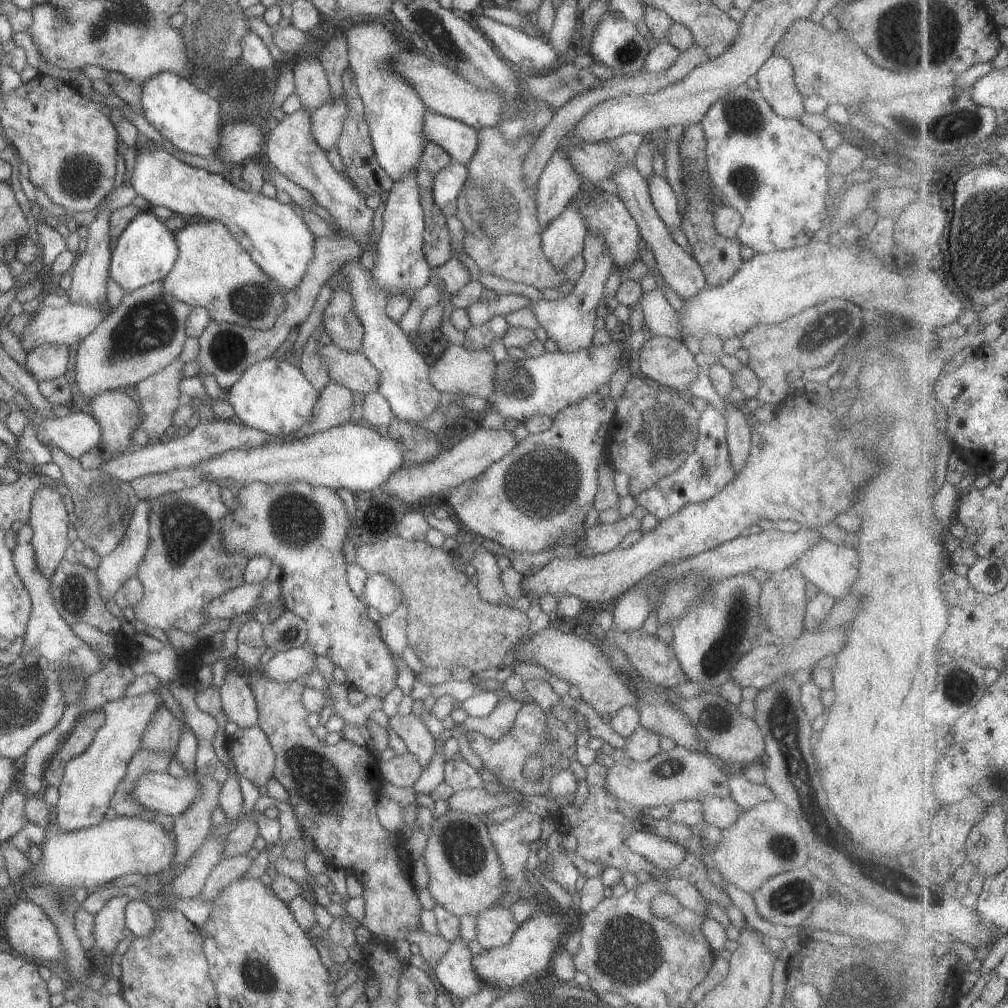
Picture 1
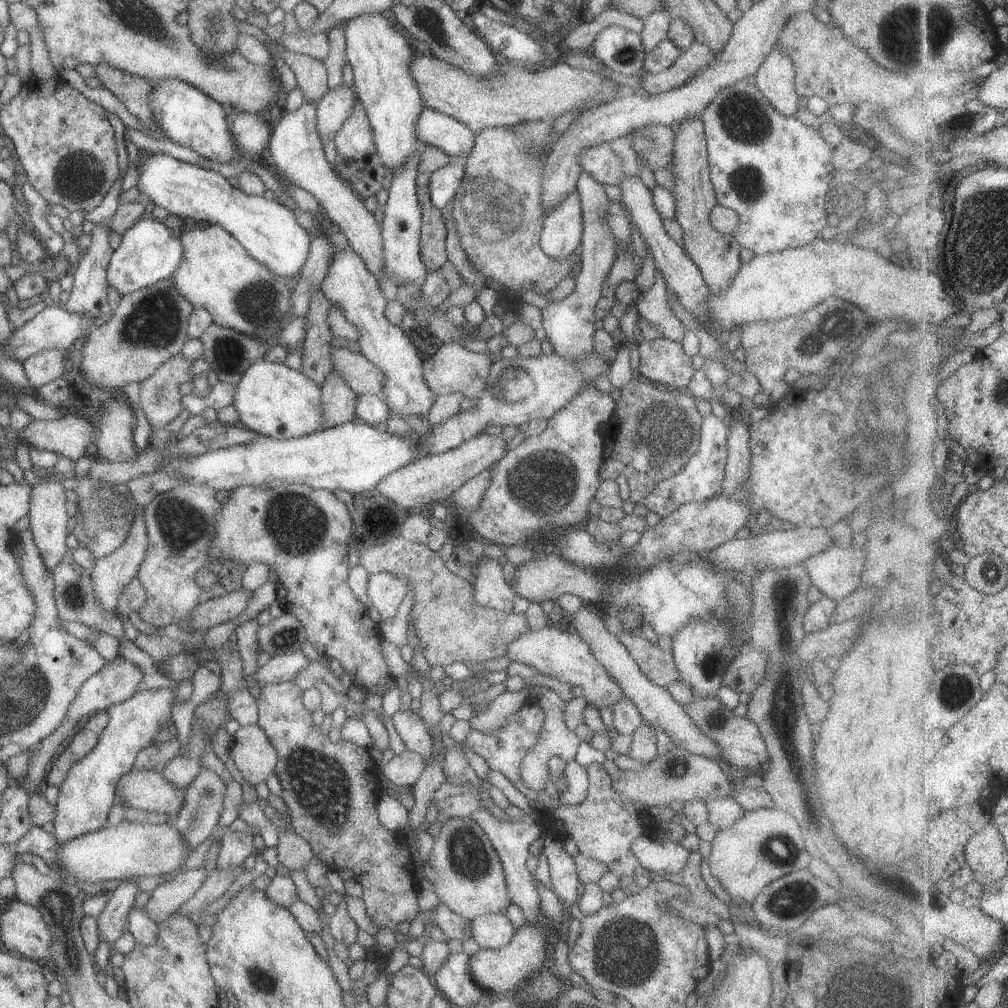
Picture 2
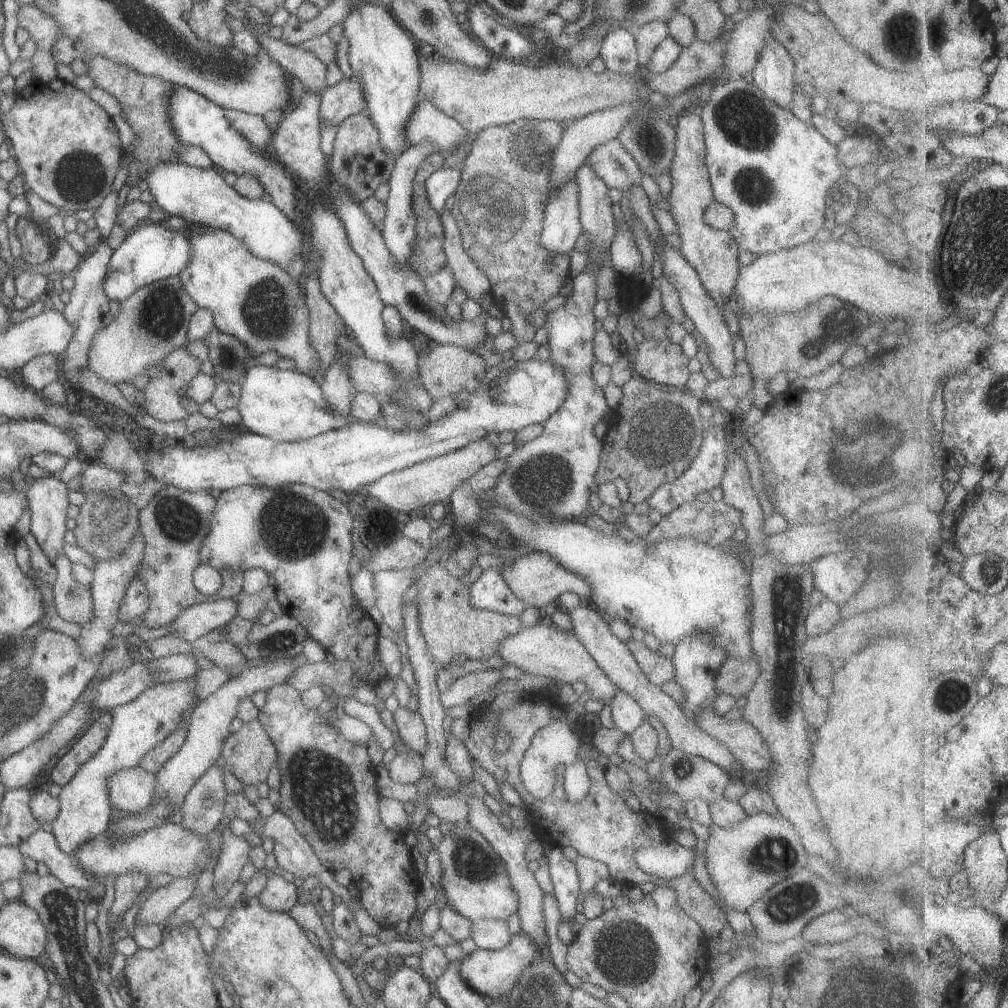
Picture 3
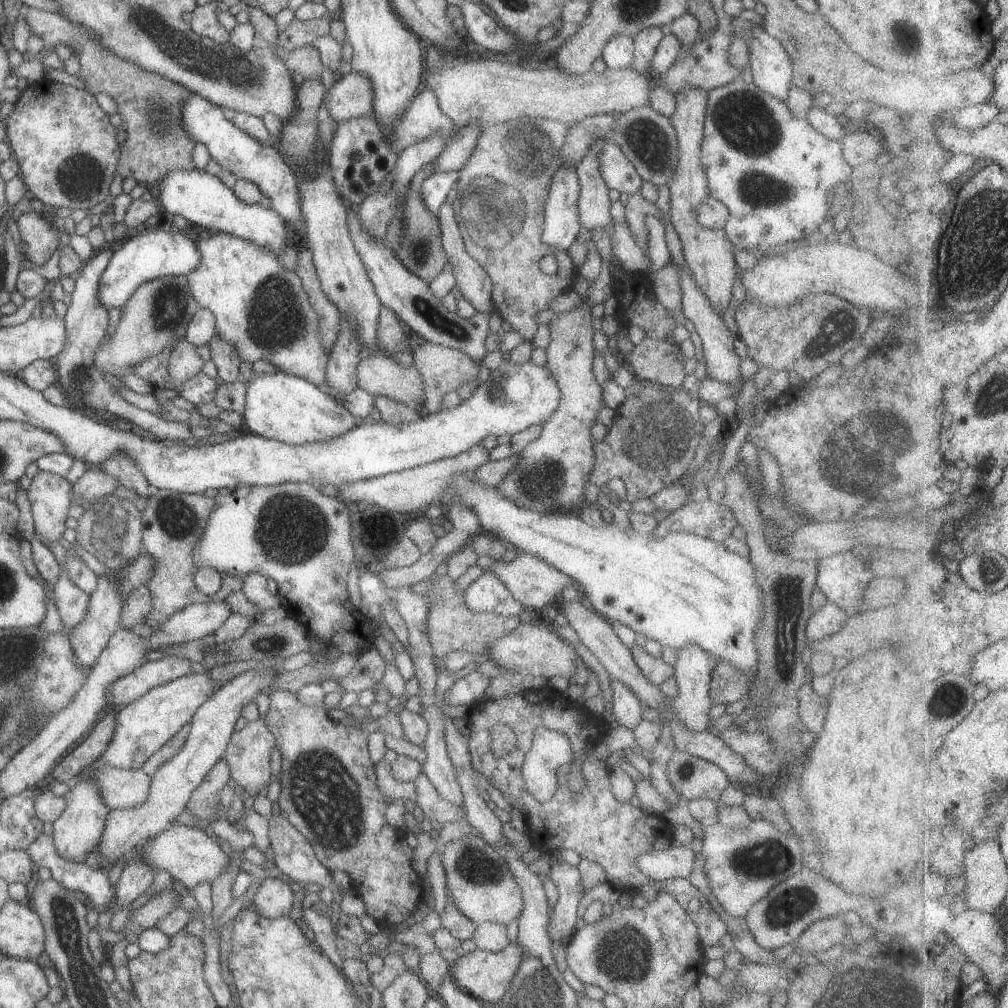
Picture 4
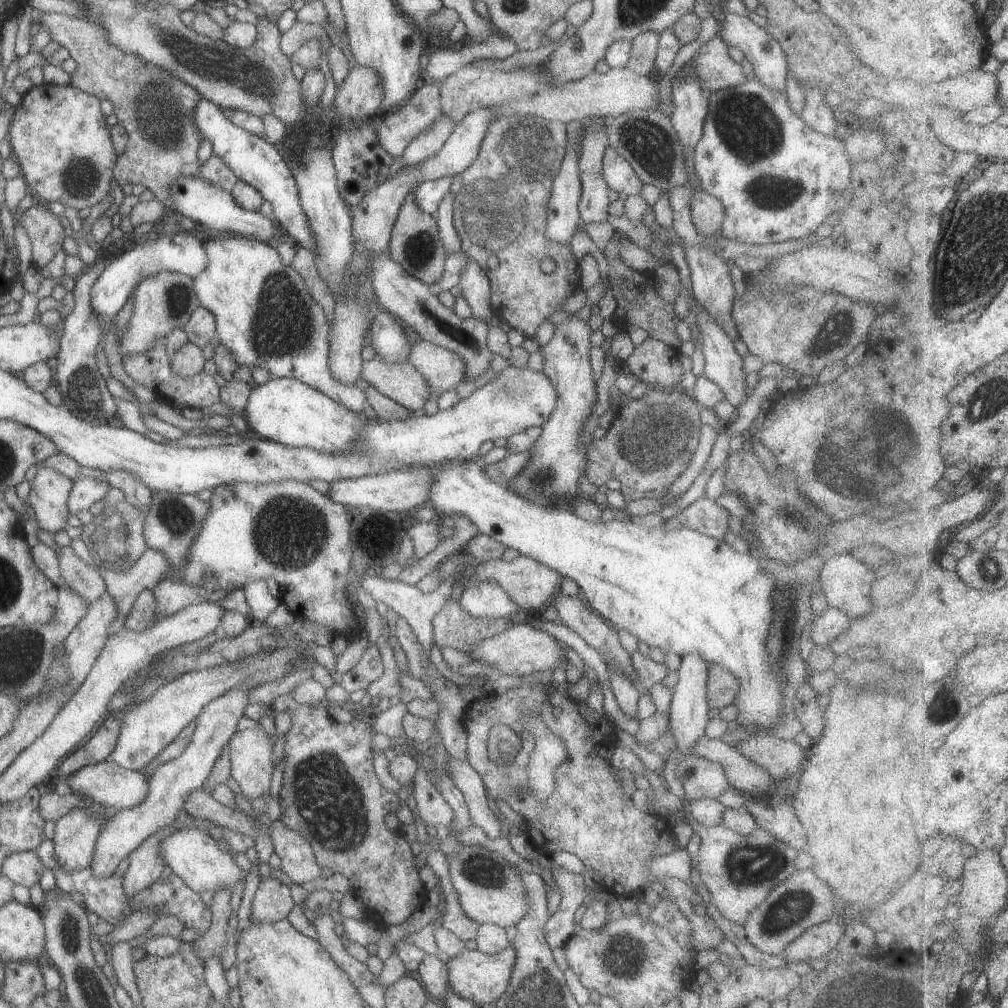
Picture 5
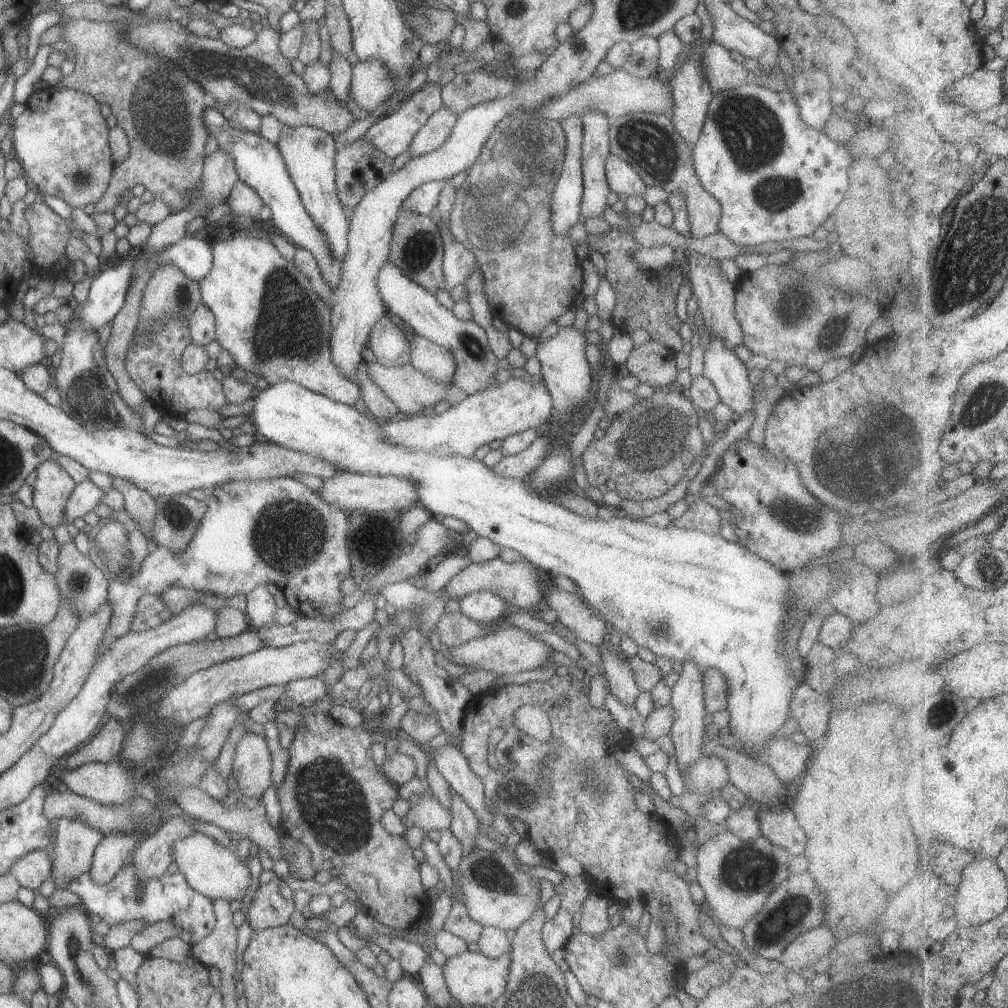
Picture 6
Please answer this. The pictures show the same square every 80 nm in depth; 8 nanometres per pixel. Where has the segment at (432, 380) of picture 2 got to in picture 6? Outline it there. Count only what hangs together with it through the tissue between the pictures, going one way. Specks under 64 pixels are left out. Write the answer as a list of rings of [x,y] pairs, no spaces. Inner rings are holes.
[[[414,335],[408,344],[408,364],[414,370],[435,382],[452,382],[455,360],[449,350],[418,335]]]

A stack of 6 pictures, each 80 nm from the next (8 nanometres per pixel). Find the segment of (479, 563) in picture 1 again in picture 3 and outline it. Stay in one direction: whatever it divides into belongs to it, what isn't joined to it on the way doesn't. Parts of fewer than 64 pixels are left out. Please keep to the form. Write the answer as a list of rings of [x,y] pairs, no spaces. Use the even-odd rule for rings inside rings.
[[[488,567],[468,586],[468,603],[476,609],[485,609],[509,616],[518,616],[525,603],[509,590],[498,570]]]

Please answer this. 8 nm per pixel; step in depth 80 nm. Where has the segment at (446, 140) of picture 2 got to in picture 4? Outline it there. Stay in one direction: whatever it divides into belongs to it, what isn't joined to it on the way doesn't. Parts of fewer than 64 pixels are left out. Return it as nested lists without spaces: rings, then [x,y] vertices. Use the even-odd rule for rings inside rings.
[[[424,88],[413,97],[404,111],[393,119],[384,139],[391,152],[398,155],[411,143],[422,138],[441,135],[447,140],[453,131],[455,126],[439,110],[435,93]]]

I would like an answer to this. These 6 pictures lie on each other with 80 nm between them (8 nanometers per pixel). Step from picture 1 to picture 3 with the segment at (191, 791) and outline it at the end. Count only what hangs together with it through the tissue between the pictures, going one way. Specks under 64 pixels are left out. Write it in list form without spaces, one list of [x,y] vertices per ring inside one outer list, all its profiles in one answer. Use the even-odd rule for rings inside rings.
[[[141,767],[123,769],[107,776],[107,798],[114,813],[138,813],[156,797],[154,773]]]

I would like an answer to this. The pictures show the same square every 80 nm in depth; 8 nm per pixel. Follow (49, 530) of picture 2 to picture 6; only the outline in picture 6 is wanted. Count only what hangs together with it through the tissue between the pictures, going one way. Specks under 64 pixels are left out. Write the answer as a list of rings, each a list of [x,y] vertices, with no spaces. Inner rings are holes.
[[[45,460],[35,468],[35,482],[32,487],[32,508],[37,511],[39,521],[44,526],[54,529],[63,523],[63,508],[74,487],[75,482],[61,468],[57,468],[57,464],[53,464],[53,460]]]

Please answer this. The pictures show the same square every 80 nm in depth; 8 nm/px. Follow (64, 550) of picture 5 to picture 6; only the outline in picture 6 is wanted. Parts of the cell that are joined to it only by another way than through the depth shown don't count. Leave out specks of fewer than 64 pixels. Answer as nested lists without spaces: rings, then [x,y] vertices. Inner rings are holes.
[[[69,539],[65,544],[61,544],[56,557],[57,570],[55,570],[54,582],[59,590],[60,602],[67,602],[71,612],[77,616],[77,620],[91,616],[97,612],[97,608],[106,602],[107,580],[96,568],[93,555],[83,555],[78,552],[76,544]]]

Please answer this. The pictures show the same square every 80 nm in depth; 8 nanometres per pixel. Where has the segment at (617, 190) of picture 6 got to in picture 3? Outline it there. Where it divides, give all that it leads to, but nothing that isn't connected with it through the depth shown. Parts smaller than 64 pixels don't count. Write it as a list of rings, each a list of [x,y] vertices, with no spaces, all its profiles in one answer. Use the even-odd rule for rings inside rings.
[[[616,138],[595,146],[583,164],[589,166],[608,189],[615,188],[621,192],[638,185],[642,177],[633,157]]]

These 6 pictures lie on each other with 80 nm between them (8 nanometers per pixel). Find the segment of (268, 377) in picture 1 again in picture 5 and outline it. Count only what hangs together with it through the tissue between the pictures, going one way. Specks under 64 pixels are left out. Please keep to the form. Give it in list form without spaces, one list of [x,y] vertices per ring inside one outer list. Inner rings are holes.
[[[271,377],[264,384],[251,384],[251,392],[244,404],[244,420],[257,436],[272,440],[288,447],[309,447],[324,453],[344,453],[353,444],[354,438],[366,423],[366,416],[353,412],[333,402],[325,394],[309,388],[306,384],[289,377]]]

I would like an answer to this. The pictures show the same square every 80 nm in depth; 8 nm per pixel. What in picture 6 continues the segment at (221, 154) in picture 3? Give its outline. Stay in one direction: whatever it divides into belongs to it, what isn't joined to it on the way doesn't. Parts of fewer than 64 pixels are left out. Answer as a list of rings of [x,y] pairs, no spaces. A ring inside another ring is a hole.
[[[211,104],[203,108],[201,122],[203,122],[207,134],[215,138],[217,150],[231,156],[231,162],[233,162],[233,168],[239,181],[249,186],[259,196],[261,203],[269,208],[273,226],[281,232],[281,235],[291,240],[296,248],[304,249],[313,256],[323,282],[333,291],[340,282],[342,262],[331,258],[325,236],[321,236],[321,232],[315,228],[315,224],[303,210],[297,190],[287,175],[287,170],[276,146],[272,146],[255,133],[241,132],[239,129],[232,128],[220,112],[211,107]]]

